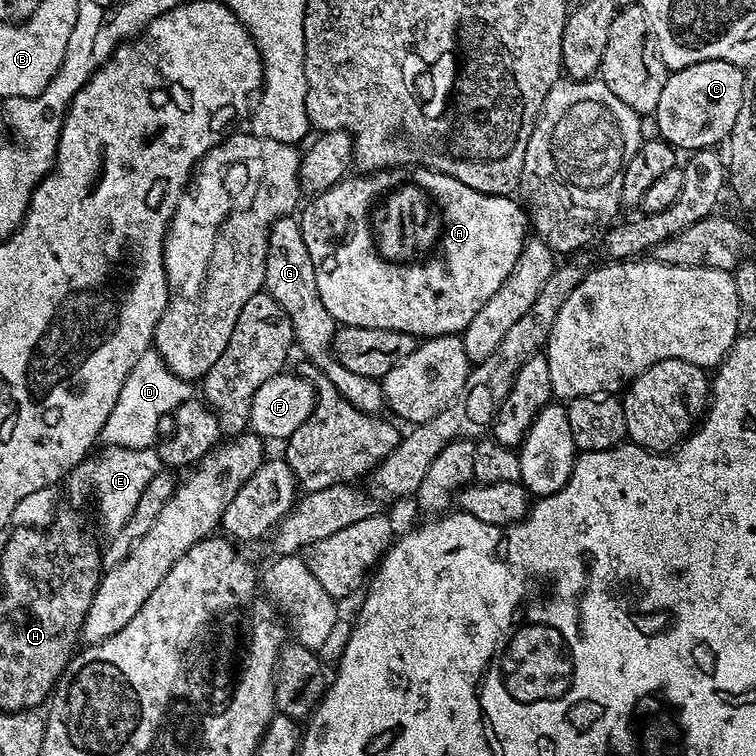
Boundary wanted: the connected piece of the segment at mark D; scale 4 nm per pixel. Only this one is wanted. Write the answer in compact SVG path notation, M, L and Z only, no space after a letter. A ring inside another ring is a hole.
M155 350L143 352L138 362L134 362L134 370L130 370L126 382L122 382L122 394L118 394L118 402L114 402L114 410L110 410L110 418L102 426L99 443L131 449L153 447L158 440L158 418L173 414L180 404L193 399L192 388L189 381L172 373Z

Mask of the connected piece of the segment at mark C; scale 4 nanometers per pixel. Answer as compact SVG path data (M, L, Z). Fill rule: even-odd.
M708 59L669 73L654 113L659 137L675 149L693 152L714 148L732 132L742 106L745 71L741 65Z

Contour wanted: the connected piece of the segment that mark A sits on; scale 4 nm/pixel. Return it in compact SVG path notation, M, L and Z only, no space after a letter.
M409 166L406 168L390 168L382 172L349 175L338 181L332 188L317 195L312 205L299 213L302 239L314 262L315 277L318 284L318 294L326 310L336 320L337 325L370 326L378 330L398 330L417 338L457 335L469 326L474 314L504 282L515 268L519 255L522 254L525 241L530 236L530 221L519 199L512 196L491 196L478 190L470 190L458 178L450 178L441 172L429 168Z

